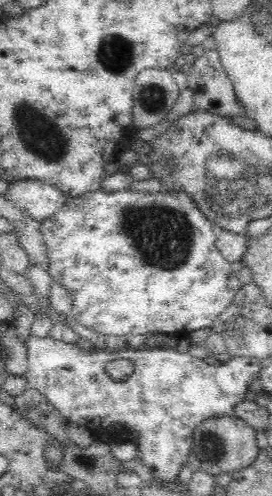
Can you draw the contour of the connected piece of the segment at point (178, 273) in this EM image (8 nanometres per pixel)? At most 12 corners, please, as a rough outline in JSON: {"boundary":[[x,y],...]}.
{"boundary":[[186,192],[40,221],[71,323],[211,328],[241,288]]}

